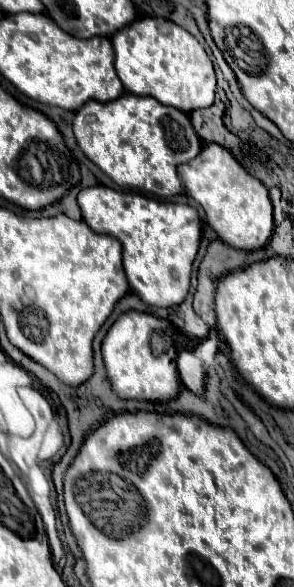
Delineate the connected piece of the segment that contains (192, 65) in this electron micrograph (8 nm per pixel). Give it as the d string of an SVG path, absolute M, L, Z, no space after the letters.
M145 16L119 30L113 38L115 70L125 90L153 96L183 112L207 108L215 100L215 70L205 48L181 26L165 18Z

